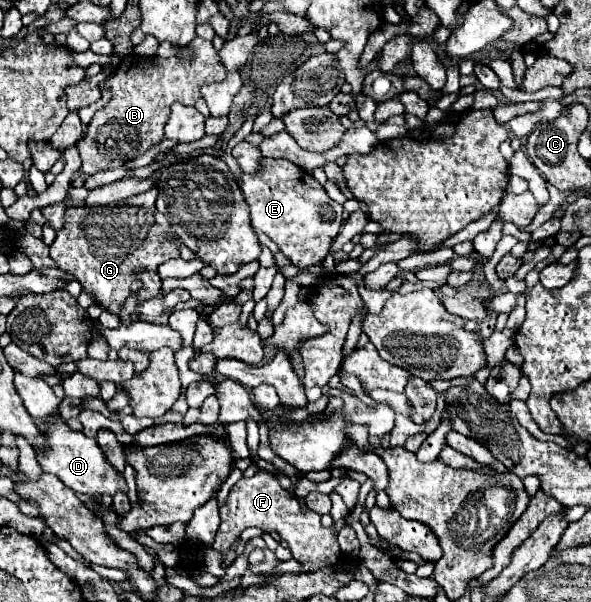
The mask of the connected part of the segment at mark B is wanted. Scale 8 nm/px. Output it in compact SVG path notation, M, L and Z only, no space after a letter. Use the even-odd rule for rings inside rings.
M197 37L195 45L185 45L189 57L141 57L127 55L121 65L101 83L103 89L111 93L111 101L93 115L87 125L87 133L77 141L81 155L81 171L85 175L95 175L97 171L125 167L127 161L143 155L151 147L159 145L163 139L163 125L169 117L169 107L175 101L195 105L201 97L201 87L217 81L225 81L227 69L219 59L217 49L211 41Z

